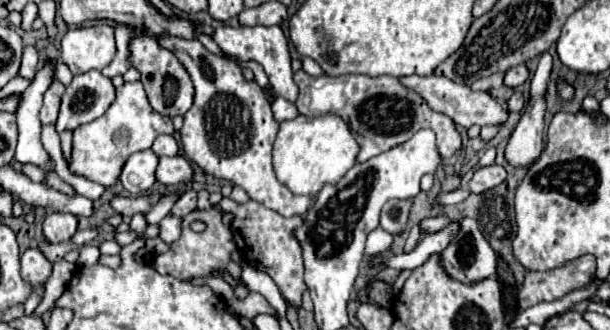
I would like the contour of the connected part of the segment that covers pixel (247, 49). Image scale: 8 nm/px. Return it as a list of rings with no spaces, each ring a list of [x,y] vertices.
[[[219,26],[219,28],[215,28],[211,38],[217,42],[217,46],[221,48],[225,58],[237,58],[237,60],[243,60],[243,62],[253,60],[253,62],[261,64],[265,74],[269,76],[271,88],[277,96],[281,96],[289,102],[297,100],[299,88],[293,82],[287,38],[285,38],[285,34],[279,26],[269,26],[269,28],[267,26],[251,26],[251,28],[245,28],[245,26]]]

